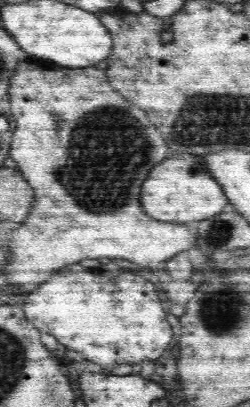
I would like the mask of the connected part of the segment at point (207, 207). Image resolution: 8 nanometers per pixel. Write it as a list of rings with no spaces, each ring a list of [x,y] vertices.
[[[165,159],[157,167],[151,169],[149,177],[141,189],[141,207],[153,220],[172,224],[185,224],[191,221],[203,221],[228,211],[229,201],[225,192],[206,170],[199,165],[197,159]]]

